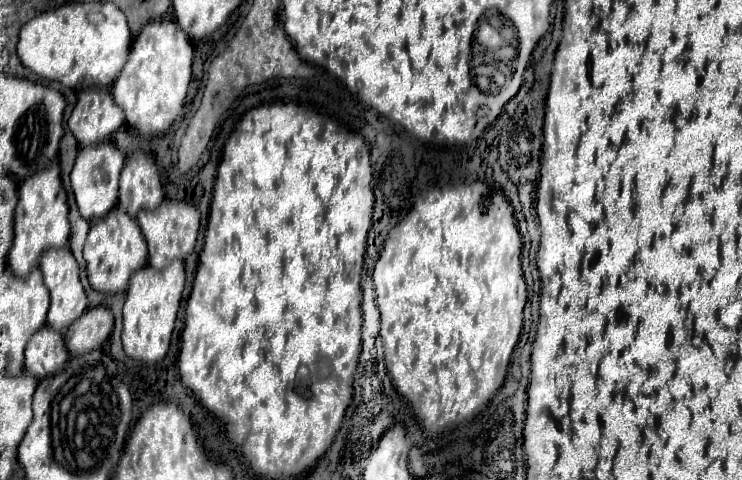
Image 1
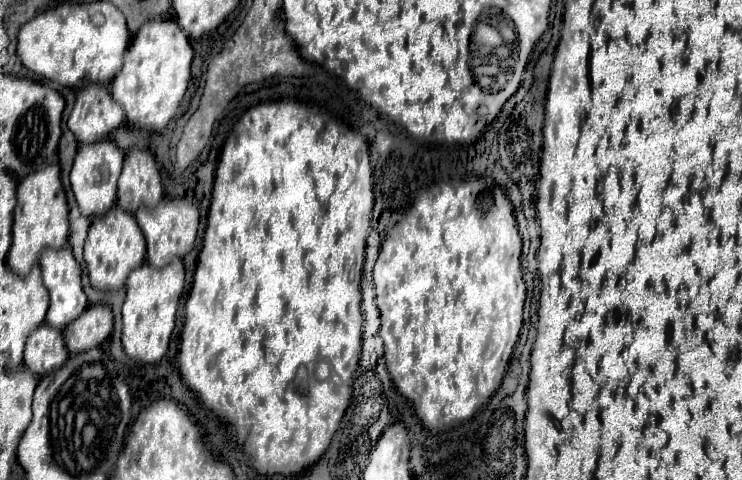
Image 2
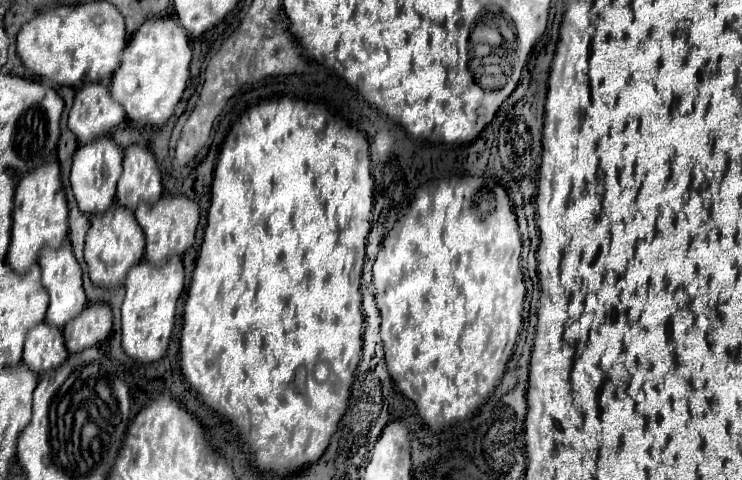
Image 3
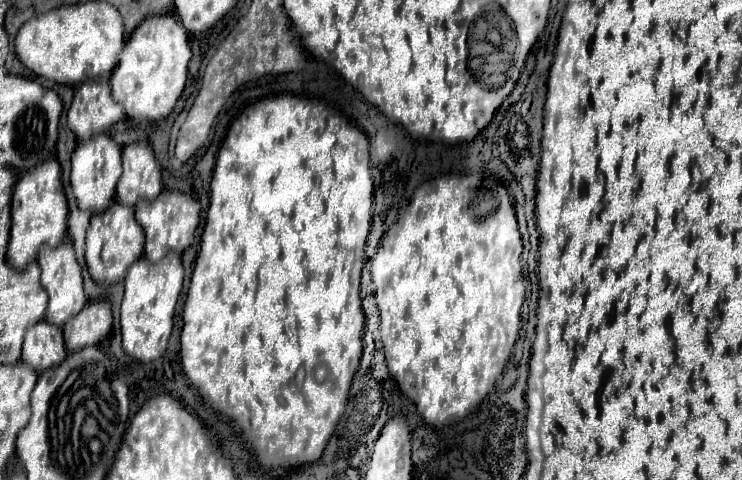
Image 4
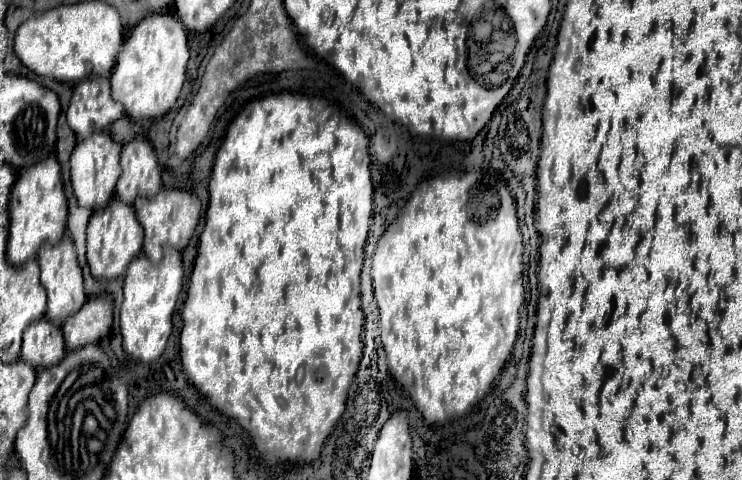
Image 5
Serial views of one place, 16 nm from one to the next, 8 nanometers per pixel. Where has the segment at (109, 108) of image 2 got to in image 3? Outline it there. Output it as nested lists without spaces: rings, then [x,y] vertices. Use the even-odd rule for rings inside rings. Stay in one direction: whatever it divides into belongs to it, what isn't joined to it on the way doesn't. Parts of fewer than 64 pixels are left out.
[[[94,82],[78,88],[68,116],[68,128],[80,144],[88,144],[110,134],[110,130],[124,120],[124,108],[112,100],[108,82]]]

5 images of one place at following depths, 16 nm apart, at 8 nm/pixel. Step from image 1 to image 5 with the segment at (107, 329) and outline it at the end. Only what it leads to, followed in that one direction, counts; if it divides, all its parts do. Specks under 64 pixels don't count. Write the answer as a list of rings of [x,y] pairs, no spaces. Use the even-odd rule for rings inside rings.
[[[108,296],[90,298],[80,312],[62,324],[68,350],[100,342],[112,328],[112,300]]]

